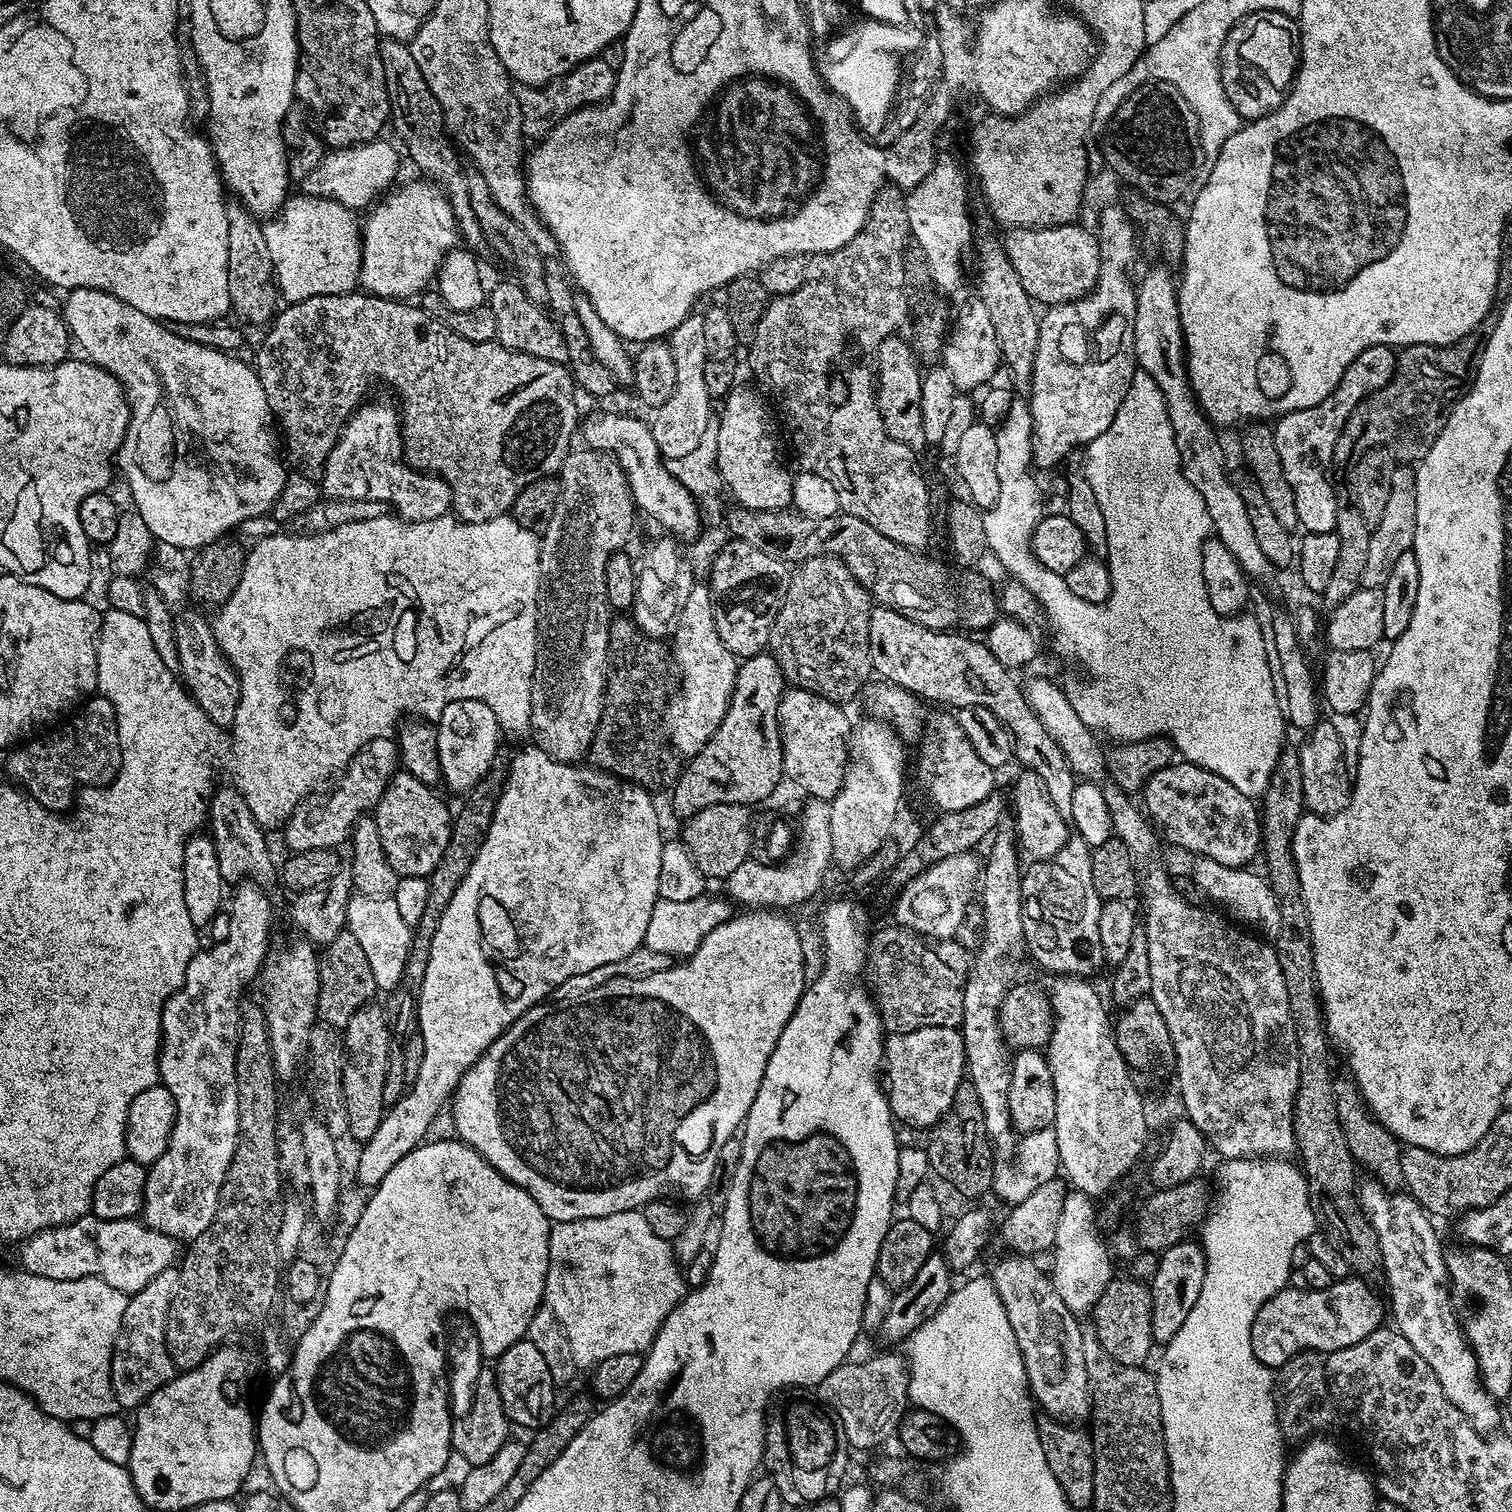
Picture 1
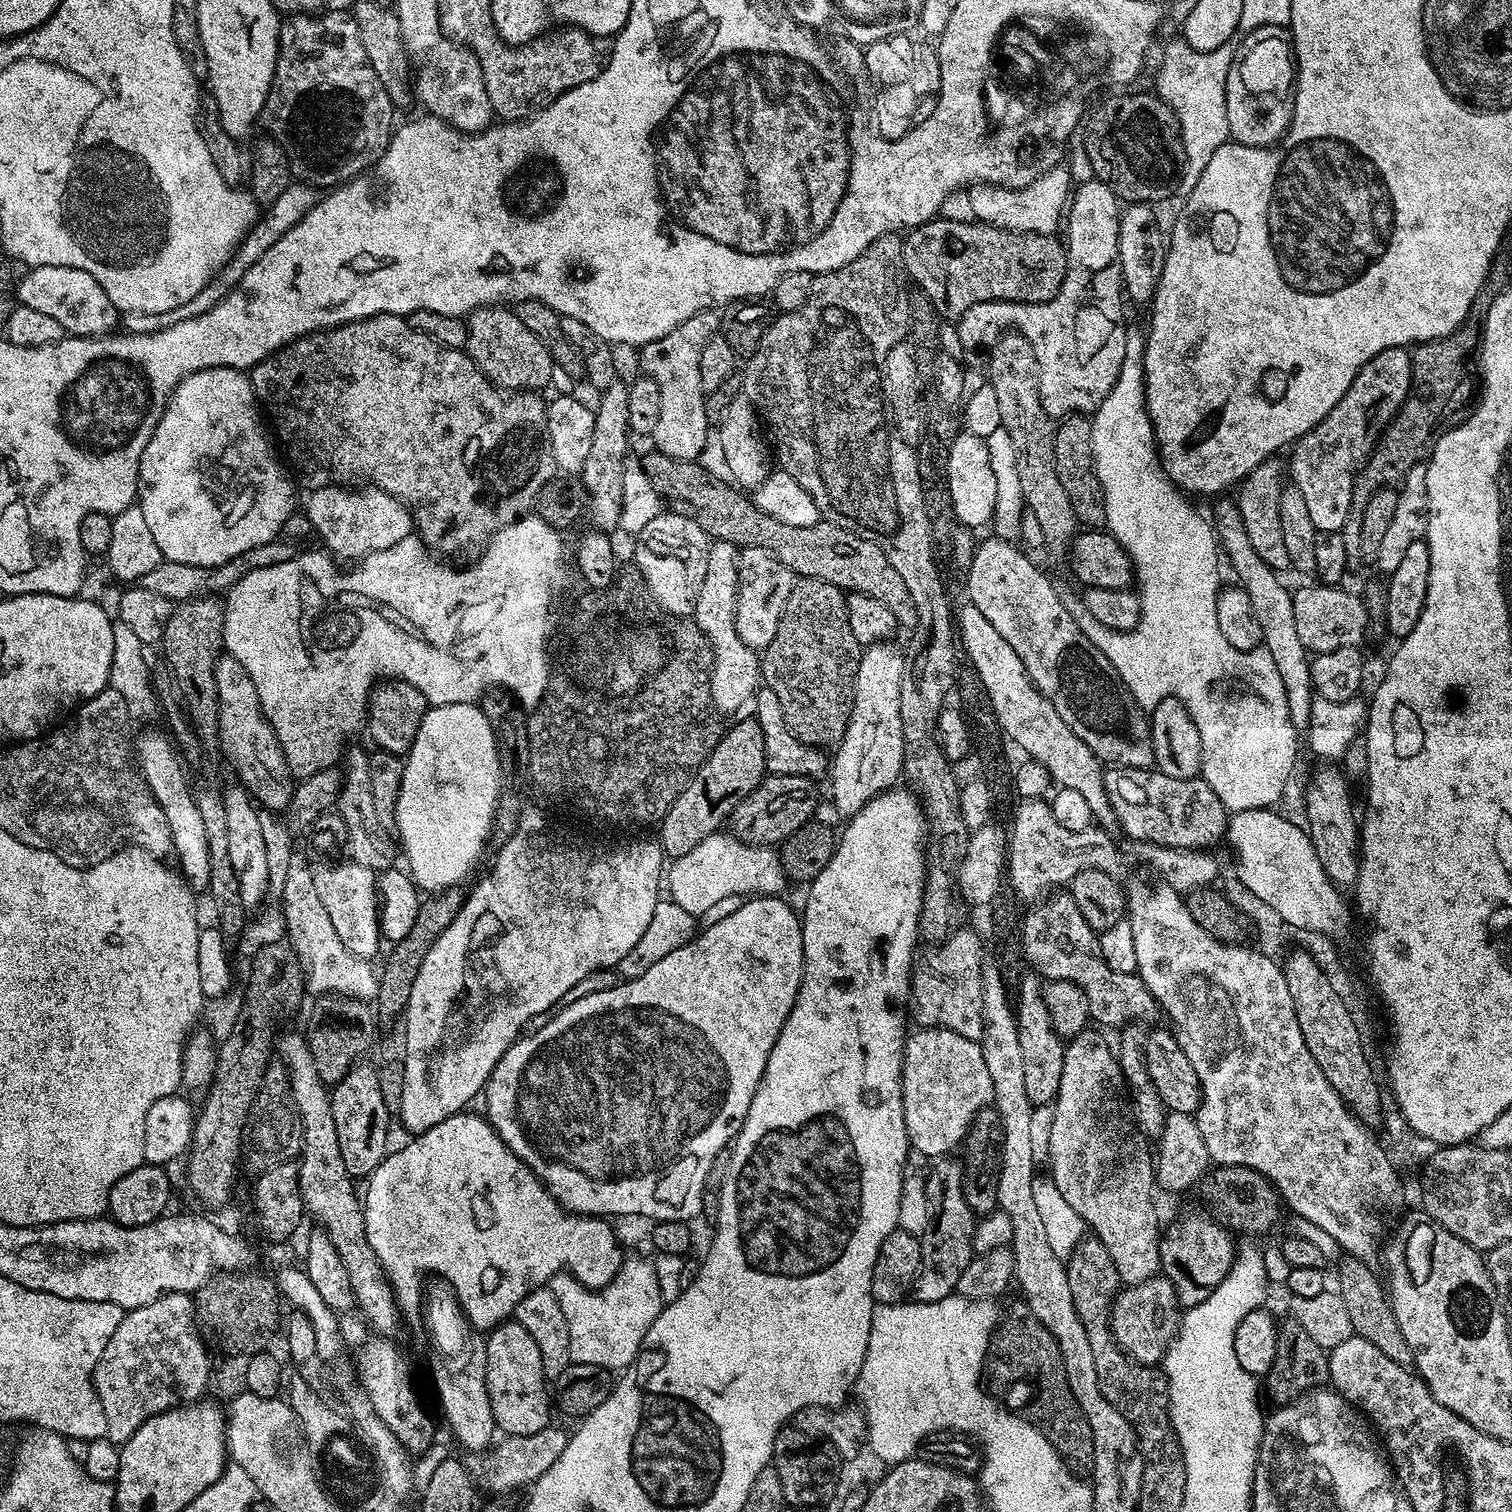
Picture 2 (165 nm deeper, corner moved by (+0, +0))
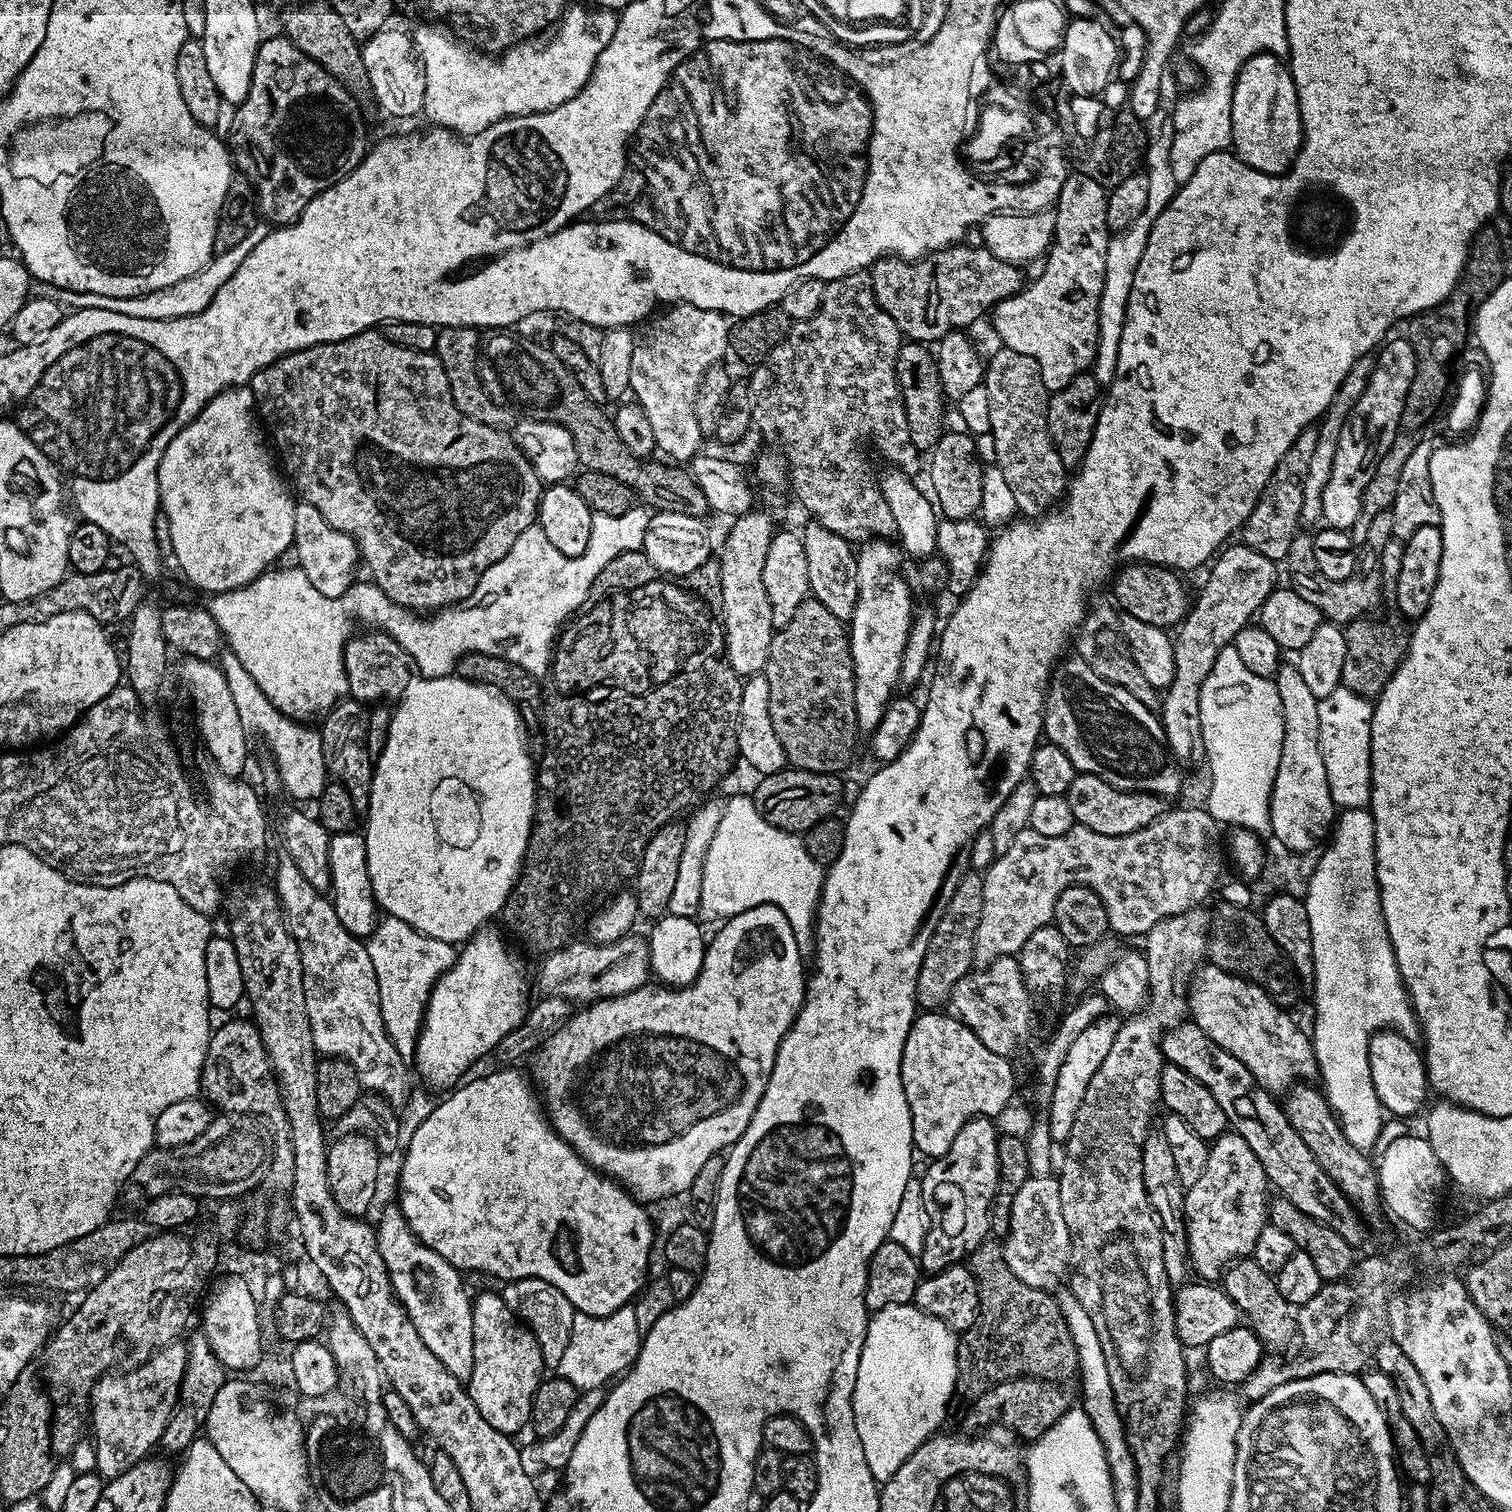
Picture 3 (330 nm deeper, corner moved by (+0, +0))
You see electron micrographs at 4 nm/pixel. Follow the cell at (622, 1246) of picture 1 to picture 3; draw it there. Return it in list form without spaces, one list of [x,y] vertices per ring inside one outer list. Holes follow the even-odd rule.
[[[632,1306],[619,1308],[614,1310],[614,1314],[605,1316],[588,1316],[577,1312],[570,1330],[570,1346],[566,1346],[562,1353],[558,1376],[572,1383],[577,1390],[604,1388],[631,1368],[640,1353],[641,1343],[642,1333]]]

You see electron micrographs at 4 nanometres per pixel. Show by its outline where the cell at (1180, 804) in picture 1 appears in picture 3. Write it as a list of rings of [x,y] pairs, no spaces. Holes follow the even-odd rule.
[[[1085,772],[1076,775],[1074,782],[1070,782],[1067,798],[1079,827],[1111,836],[1142,830],[1166,811],[1165,801],[1161,797],[1152,795],[1151,792],[1123,792],[1110,786],[1110,782],[1106,782],[1101,776]]]

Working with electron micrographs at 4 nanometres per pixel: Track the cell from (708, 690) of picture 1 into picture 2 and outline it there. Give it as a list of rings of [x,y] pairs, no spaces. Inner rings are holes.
[[[712,540],[709,543],[706,554],[706,578],[702,581],[702,590],[698,590],[698,602],[694,613],[696,624],[704,637],[712,643],[710,694],[711,707],[717,713],[736,712],[747,700],[749,703],[762,680],[762,660],[757,649],[747,648],[742,638],[738,638],[738,630],[734,626],[738,590],[737,555],[738,548],[735,544],[725,540]]]

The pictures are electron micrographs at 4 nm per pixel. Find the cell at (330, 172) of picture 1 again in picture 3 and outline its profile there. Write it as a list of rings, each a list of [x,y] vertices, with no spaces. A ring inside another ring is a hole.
[[[258,222],[250,230],[250,234],[246,234],[246,238],[242,238],[242,242],[238,242],[238,246],[213,255],[202,271],[182,282],[174,282],[174,286],[166,286],[162,290],[154,290],[150,294],[142,294],[134,298],[106,298],[102,294],[78,292],[74,296],[75,307],[114,310],[114,314],[126,314],[129,318],[146,318],[147,320],[173,320],[174,318],[186,318],[190,314],[198,314],[202,310],[206,310],[206,306],[210,306],[214,294],[218,294],[218,290],[222,290],[223,284],[233,276],[234,270],[238,270],[238,266],[242,266],[242,262],[246,262],[246,254],[250,254],[250,250],[254,250],[254,246],[258,246],[258,242],[262,242],[262,238],[266,238],[269,231],[267,223]]]

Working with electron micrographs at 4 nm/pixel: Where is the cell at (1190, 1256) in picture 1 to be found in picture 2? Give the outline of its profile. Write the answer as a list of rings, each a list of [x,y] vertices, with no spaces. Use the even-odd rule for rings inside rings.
[[[1192,1212],[1189,1216],[1184,1216],[1181,1220],[1176,1220],[1172,1225],[1163,1229],[1160,1237],[1160,1267],[1163,1279],[1168,1280],[1176,1291],[1176,1302],[1181,1309],[1187,1310],[1198,1306],[1198,1302],[1206,1302],[1210,1294],[1226,1278],[1226,1274],[1232,1269],[1238,1255],[1238,1244],[1232,1241],[1233,1233],[1225,1225],[1211,1215],[1203,1216],[1200,1212]]]

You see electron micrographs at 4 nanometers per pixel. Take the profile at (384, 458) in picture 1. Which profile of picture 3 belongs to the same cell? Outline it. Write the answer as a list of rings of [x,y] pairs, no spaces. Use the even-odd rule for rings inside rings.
[[[300,502],[294,510],[292,542],[299,551],[299,568],[304,571],[306,578],[310,578],[318,594],[326,594],[326,598],[338,598],[347,594],[357,579],[356,564],[361,563],[358,546],[350,537],[334,530],[334,526],[330,526],[330,522],[326,522],[326,518],[322,518],[322,514],[314,510],[314,506]]]

